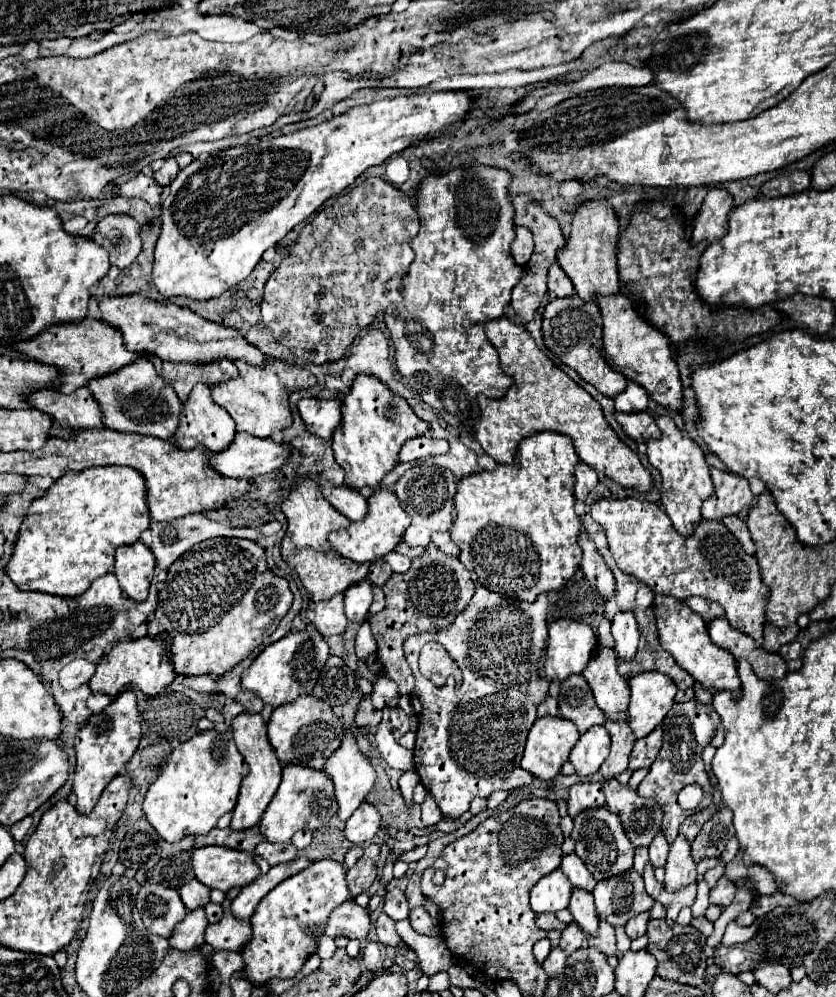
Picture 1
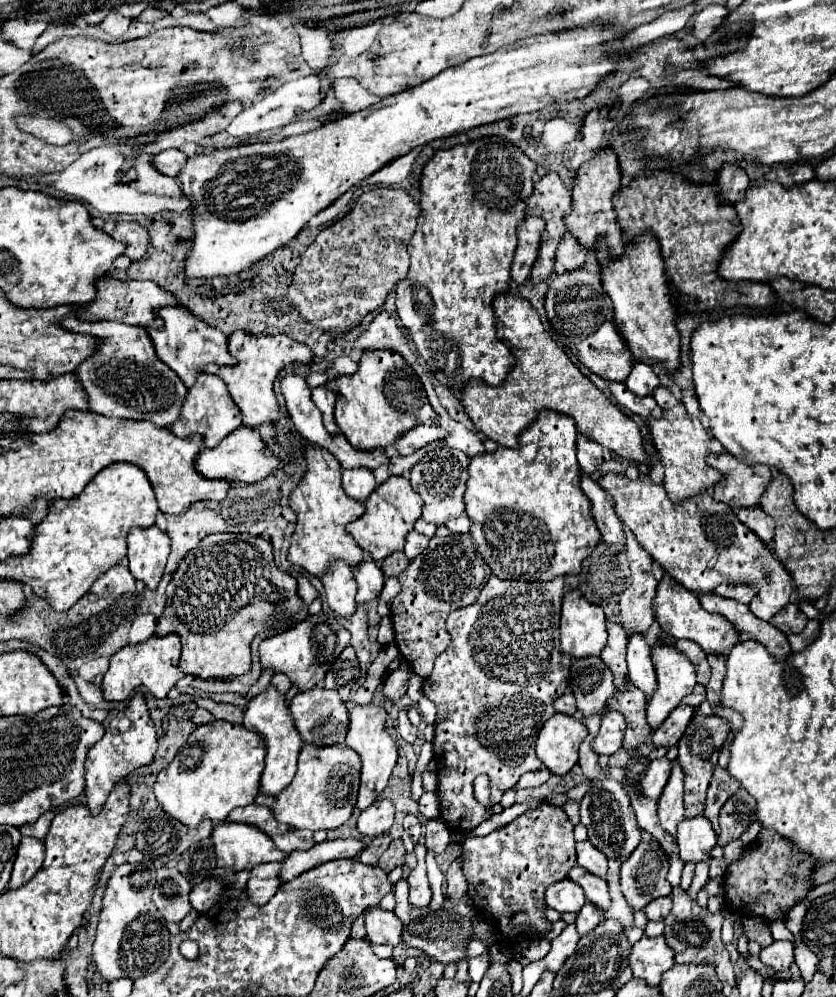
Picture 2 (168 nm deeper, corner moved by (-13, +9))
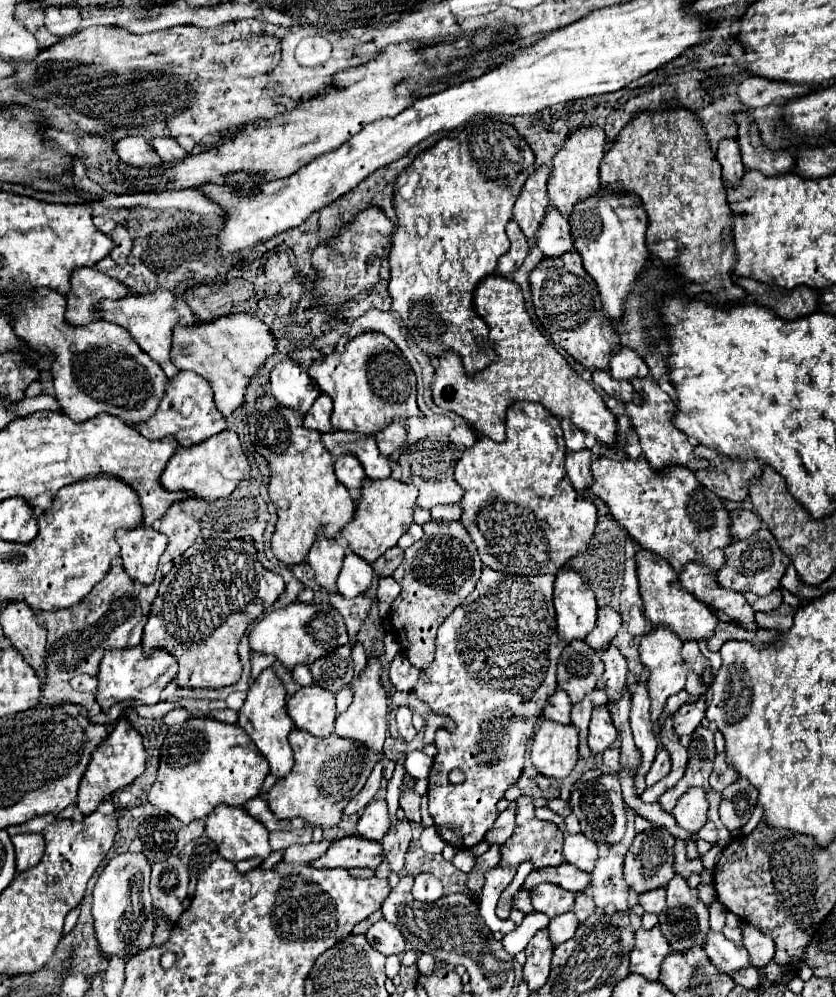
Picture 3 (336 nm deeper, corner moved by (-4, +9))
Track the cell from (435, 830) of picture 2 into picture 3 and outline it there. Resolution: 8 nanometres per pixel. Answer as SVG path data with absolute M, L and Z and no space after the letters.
M408 780L404 786L404 792L400 796L400 808L406 810L406 818L420 822L420 794L414 790L416 780Z

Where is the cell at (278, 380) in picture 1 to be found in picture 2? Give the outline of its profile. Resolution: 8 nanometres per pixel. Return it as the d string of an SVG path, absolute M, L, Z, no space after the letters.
M241 330L229 336L229 352L237 358L237 366L205 366L207 372L217 374L225 384L243 414L243 424L251 428L259 428L263 424L273 424L279 420L281 410L277 404L277 396L273 390L277 374L289 364L313 364L315 356L311 348L299 344L297 340L285 334L271 334L271 336L253 336Z

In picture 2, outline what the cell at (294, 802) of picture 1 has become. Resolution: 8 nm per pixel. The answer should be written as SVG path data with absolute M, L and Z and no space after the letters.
M303 744L299 752L299 768L293 778L293 782L277 796L273 814L277 822L289 824L295 830L331 830L341 826L343 822L349 820L353 808L355 808L355 798L357 798L357 788L359 788L359 770L361 770L361 760L359 756L347 748L347 746L313 746L313 744Z

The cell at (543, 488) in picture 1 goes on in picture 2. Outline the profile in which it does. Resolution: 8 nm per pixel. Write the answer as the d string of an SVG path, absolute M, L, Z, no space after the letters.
M543 410L537 420L521 434L519 448L499 446L495 454L485 452L471 460L465 490L471 536L495 576L503 580L549 582L557 576L579 574L581 562L599 544L601 536L591 518L591 502L579 484L581 468L577 462L577 434L579 432L571 416Z

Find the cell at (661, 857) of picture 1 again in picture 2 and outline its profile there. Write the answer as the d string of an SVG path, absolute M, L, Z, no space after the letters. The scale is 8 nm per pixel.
M673 762L673 770L671 770L671 778L659 798L659 820L661 820L661 828L669 834L677 834L677 826L683 820L683 772L677 766L677 762Z

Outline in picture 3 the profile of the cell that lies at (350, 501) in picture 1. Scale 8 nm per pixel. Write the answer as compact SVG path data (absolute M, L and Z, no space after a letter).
M340 456L336 458L336 478L346 488L362 488L362 482L366 478L364 468L360 466L360 460L356 456Z

